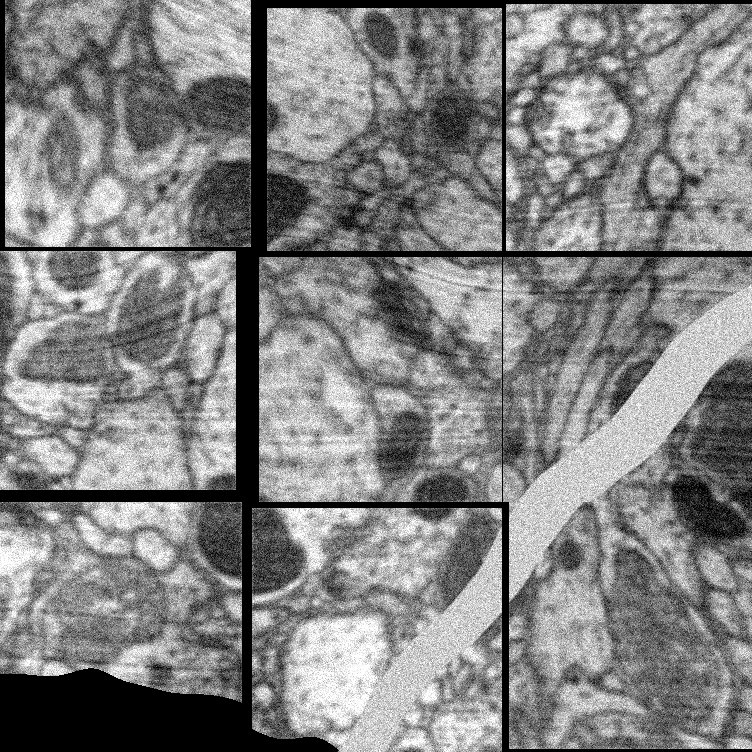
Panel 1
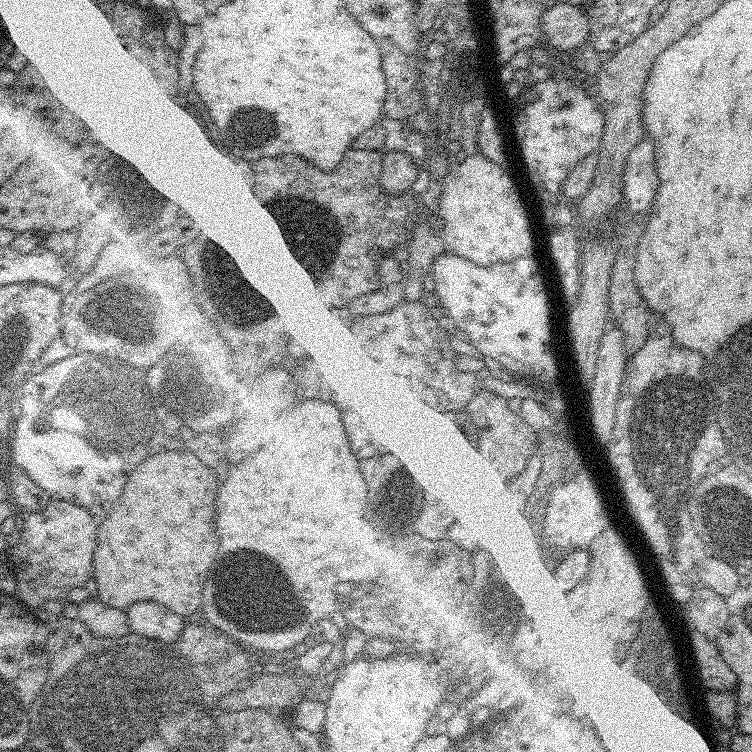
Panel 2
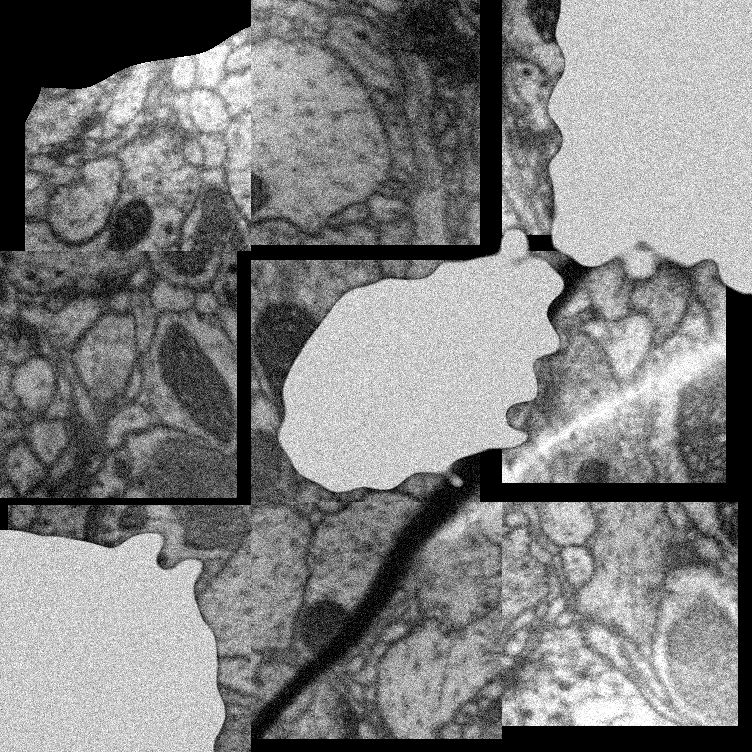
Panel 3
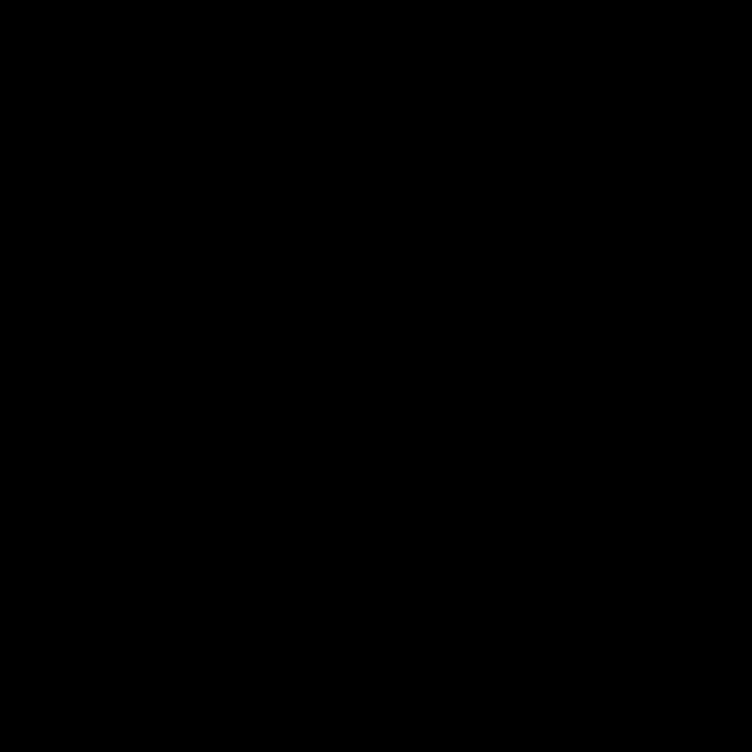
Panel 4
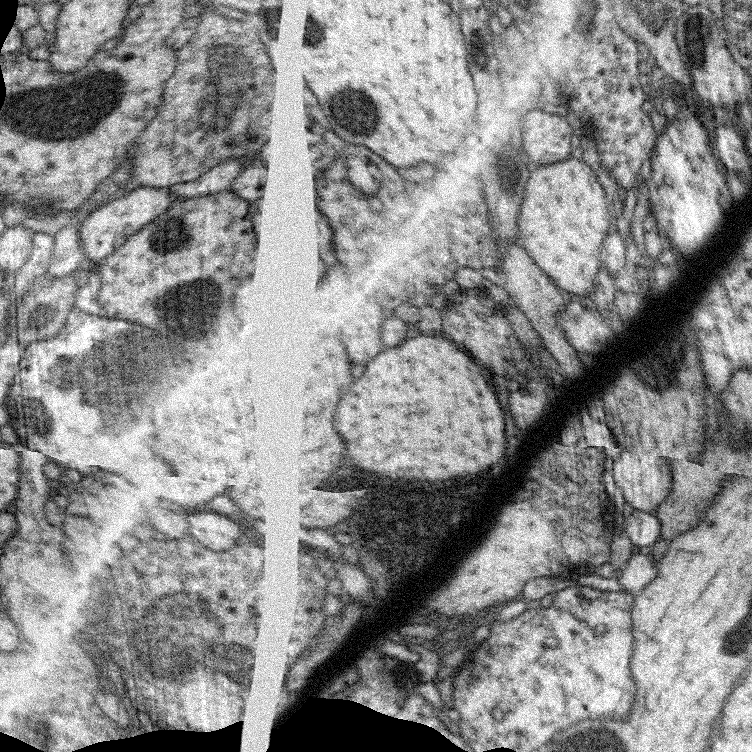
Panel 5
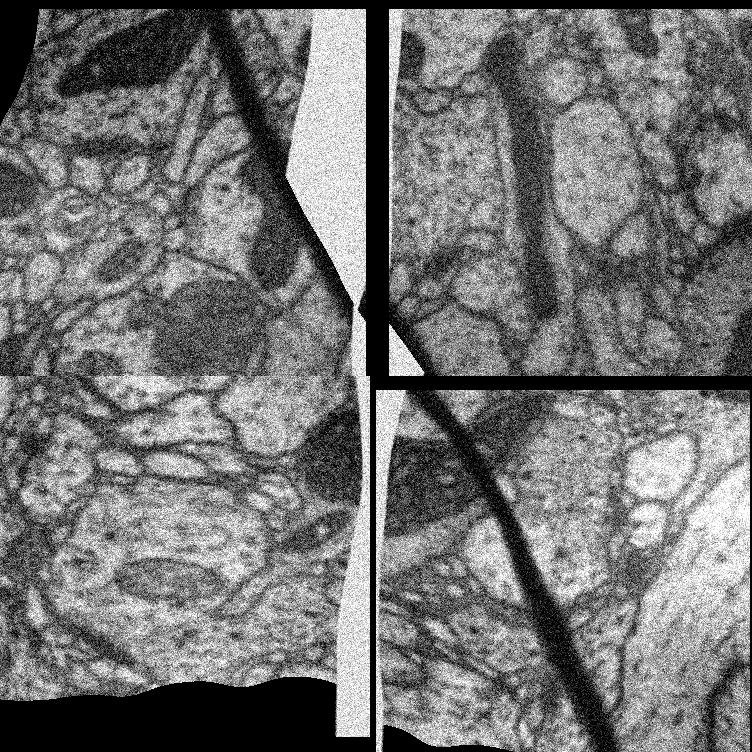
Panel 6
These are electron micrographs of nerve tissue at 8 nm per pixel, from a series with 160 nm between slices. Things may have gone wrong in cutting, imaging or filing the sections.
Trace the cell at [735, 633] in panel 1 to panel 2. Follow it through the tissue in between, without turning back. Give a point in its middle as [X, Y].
[707, 614]

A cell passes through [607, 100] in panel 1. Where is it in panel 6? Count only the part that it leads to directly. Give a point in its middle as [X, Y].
[724, 170]

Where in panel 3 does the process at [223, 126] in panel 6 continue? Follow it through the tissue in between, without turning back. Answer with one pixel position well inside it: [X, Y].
[102, 362]

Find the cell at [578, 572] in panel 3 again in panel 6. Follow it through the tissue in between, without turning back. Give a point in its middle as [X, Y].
[646, 523]

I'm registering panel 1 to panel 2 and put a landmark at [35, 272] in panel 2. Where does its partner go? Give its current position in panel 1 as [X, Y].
[28, 198]

